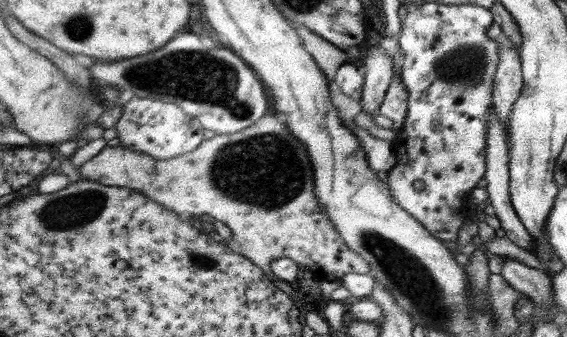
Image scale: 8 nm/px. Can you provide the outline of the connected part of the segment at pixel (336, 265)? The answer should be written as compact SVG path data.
M266 115L237 133L216 134L211 139L204 139L197 149L173 159L155 159L121 145L106 145L79 170L85 180L101 185L132 187L182 217L210 215L231 229L232 239L227 239L231 249L258 265L269 280L275 279L270 263L279 258L306 265L314 277L327 281L341 281L347 273L370 272L370 265L347 247L322 211L314 194L314 171L306 147L275 116Z

